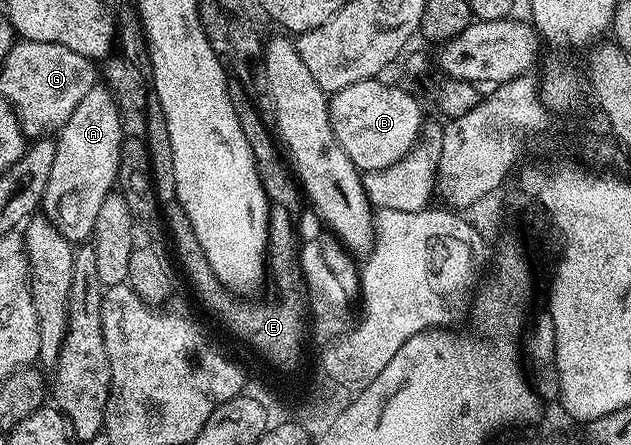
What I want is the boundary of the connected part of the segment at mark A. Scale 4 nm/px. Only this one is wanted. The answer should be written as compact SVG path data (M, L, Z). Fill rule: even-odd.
M104 85L87 89L83 101L75 105L75 113L56 132L57 148L46 183L43 215L67 242L81 245L92 236L99 205L117 182L122 138L119 109Z

